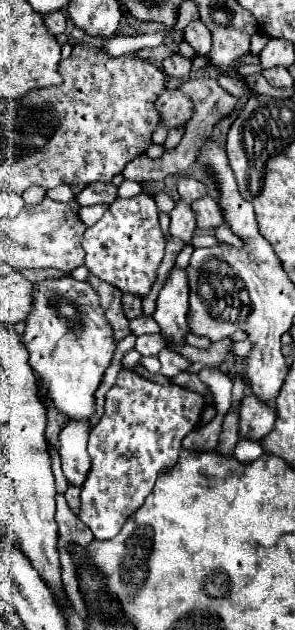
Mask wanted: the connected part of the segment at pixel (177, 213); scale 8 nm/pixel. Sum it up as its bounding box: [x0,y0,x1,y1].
[169,200,197,244]

